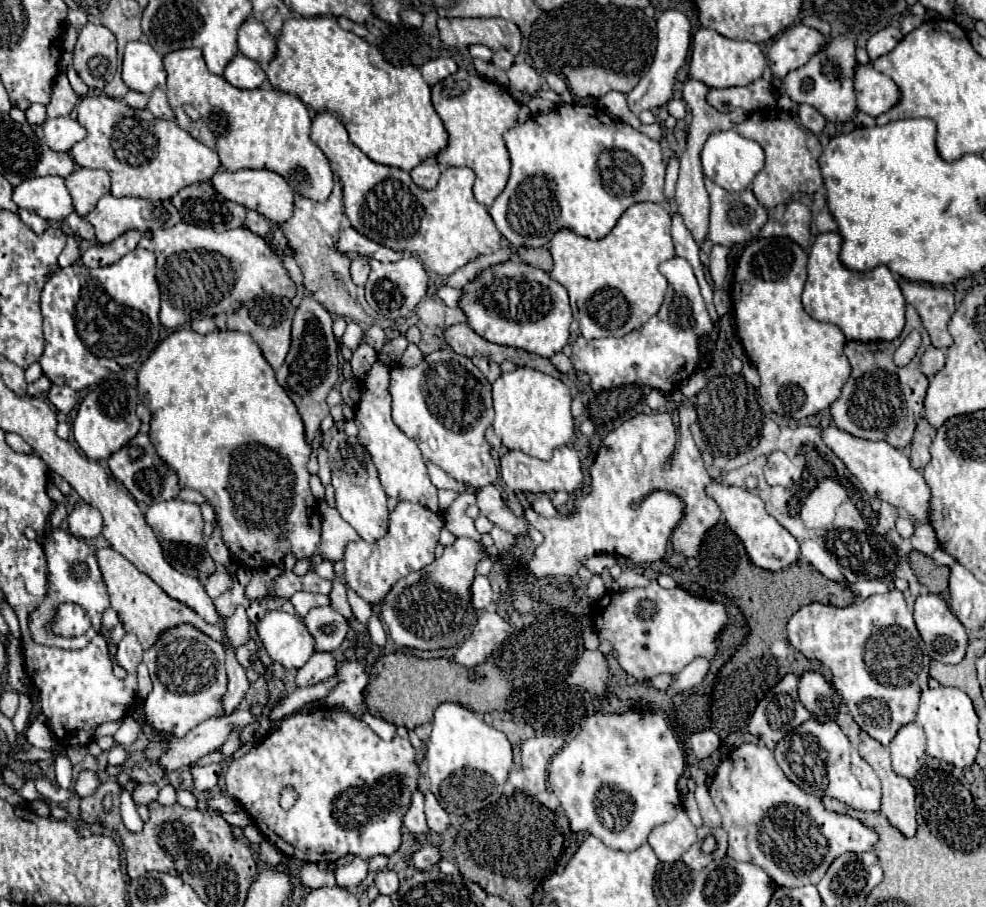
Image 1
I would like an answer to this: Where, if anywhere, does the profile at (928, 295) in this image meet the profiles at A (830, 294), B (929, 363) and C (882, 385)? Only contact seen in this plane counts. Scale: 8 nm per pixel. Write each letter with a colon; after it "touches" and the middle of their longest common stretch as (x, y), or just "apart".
A: touches (902, 293)
B: touches (938, 347)
C: touches (921, 322)

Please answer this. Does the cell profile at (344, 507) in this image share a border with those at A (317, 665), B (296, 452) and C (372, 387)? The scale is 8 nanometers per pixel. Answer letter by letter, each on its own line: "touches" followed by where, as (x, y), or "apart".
A: apart
B: apart
C: touches (374, 465)

